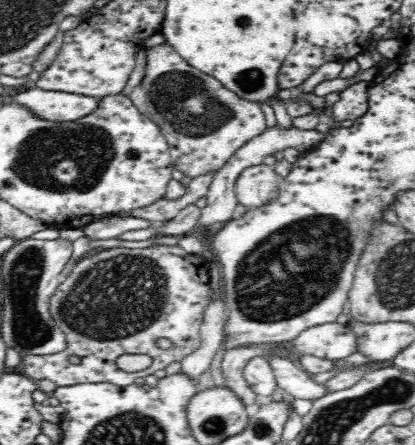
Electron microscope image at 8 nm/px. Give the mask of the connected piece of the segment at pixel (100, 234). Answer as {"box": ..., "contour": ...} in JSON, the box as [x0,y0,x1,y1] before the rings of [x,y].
{"box":[83,217,150,239],"contour":[[[110,217],[90,223],[88,227],[84,227],[83,232],[86,236],[96,237],[96,239],[112,239],[112,237],[117,238],[122,233],[126,233],[126,231],[146,229],[150,225],[150,221],[141,217]]]}

